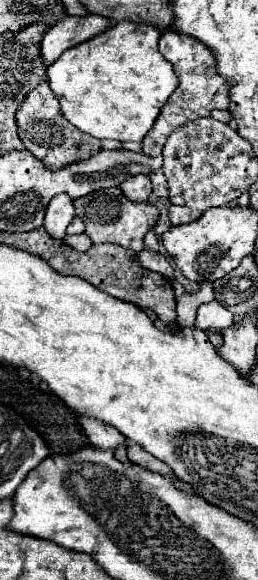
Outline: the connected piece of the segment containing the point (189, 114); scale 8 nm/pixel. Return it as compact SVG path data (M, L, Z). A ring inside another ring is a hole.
M168 30L168 32L164 32L160 36L160 52L174 66L174 72L176 72L180 84L172 92L172 96L166 100L166 104L160 110L160 116L156 118L154 126L150 128L150 132L146 134L146 138L142 140L142 150L140 152L144 156L162 156L164 142L166 142L166 138L176 128L184 126L190 120L198 120L198 118L210 116L210 112L214 108L228 110L228 104L230 104L230 86L218 74L214 52L208 46L204 46L202 42L198 42L192 36L186 36L186 34L178 34L178 32Z

